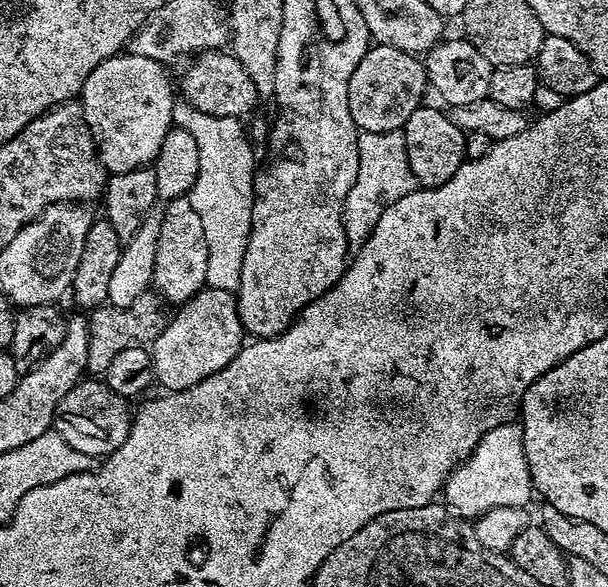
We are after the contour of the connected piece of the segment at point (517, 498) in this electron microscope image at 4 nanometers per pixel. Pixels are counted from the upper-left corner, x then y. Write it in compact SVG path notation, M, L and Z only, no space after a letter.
M518 421L490 429L477 443L469 458L455 468L444 488L447 504L453 510L465 513L470 519L477 518L493 508L527 506L526 503L533 493L533 478L523 445L523 427Z

